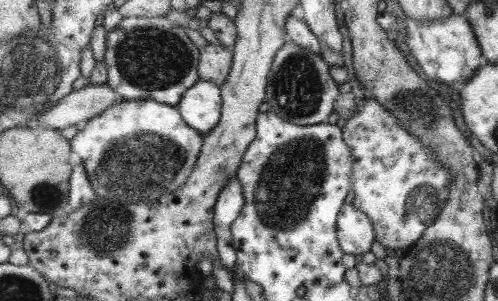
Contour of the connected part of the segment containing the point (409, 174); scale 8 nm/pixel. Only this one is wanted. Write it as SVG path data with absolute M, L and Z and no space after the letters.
M372 97L363 98L342 127L344 143L351 148L353 158L351 190L354 200L351 205L368 217L374 229L375 241L380 245L393 250L400 247L408 249L439 219L440 211L446 206L447 197L451 193L452 173L440 167L432 156L432 149L424 147L416 135L402 127L400 121Z

